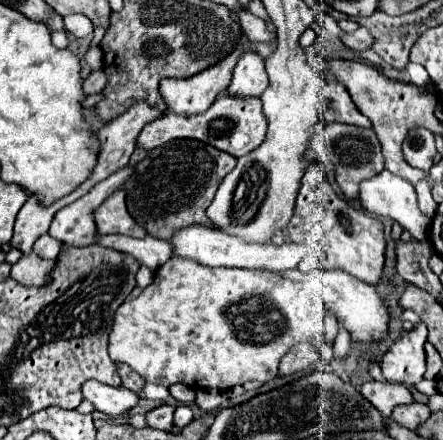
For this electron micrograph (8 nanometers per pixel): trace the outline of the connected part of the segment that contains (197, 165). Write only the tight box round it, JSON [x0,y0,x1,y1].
[124,140,236,238]

